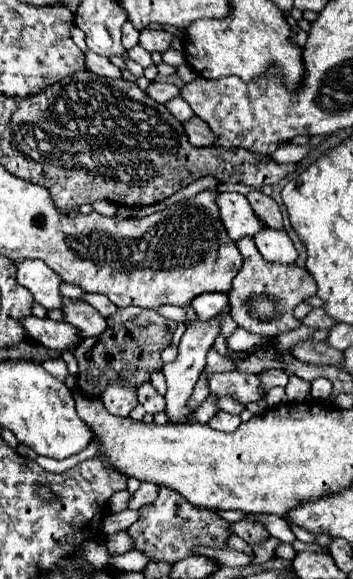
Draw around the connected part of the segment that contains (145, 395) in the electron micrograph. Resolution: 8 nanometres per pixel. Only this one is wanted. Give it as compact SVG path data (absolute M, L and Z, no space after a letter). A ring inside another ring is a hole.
M146 382L138 388L138 402L146 408L146 412L158 414L160 410L164 410L164 396L160 396L150 382Z

